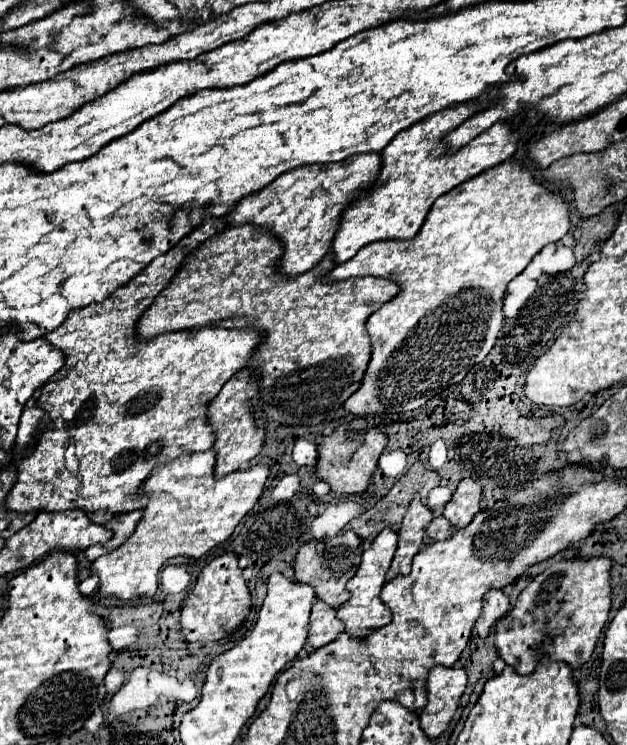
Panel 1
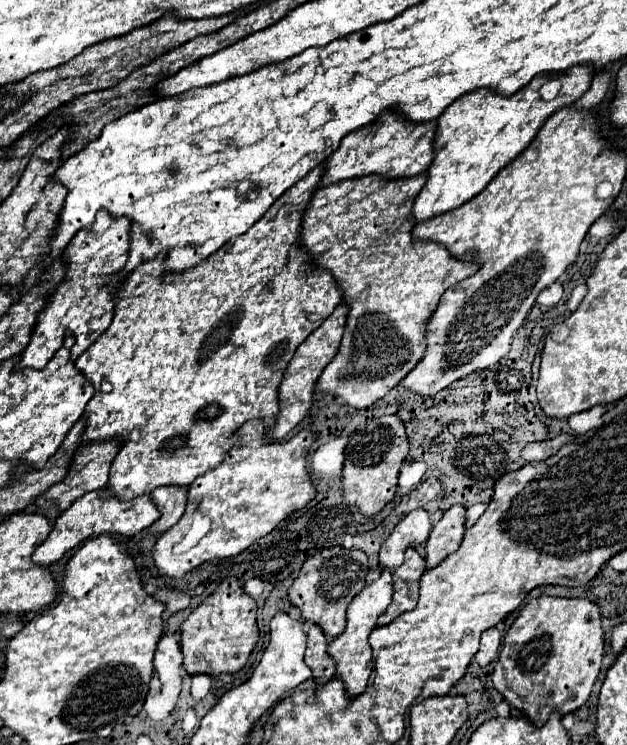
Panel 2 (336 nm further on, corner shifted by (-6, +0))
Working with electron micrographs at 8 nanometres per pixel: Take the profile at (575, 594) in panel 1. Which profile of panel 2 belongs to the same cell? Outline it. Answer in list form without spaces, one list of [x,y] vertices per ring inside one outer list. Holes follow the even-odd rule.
[[[537,597],[531,599],[519,613],[515,623],[505,635],[503,649],[495,663],[493,685],[503,695],[503,699],[521,711],[535,727],[541,727],[553,711],[567,715],[577,711],[591,695],[593,683],[599,675],[603,659],[603,629],[599,607],[589,599],[563,599],[563,597]]]

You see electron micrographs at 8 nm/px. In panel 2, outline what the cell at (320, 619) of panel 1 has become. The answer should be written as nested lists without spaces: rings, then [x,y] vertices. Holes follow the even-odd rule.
[[[311,625],[307,633],[305,663],[311,667],[315,683],[327,683],[335,677],[335,663],[327,655],[327,637],[317,625]]]

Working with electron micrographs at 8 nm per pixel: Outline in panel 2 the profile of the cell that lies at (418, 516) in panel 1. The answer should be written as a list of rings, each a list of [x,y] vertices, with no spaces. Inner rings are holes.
[[[405,551],[405,561],[401,567],[393,571],[393,601],[385,609],[385,613],[377,619],[377,625],[387,625],[401,613],[413,609],[417,605],[419,595],[419,579],[425,573],[425,559],[415,551]]]

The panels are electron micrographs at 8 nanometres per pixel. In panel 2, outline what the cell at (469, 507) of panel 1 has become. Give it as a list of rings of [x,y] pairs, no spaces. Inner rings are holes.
[[[453,505],[443,517],[433,525],[433,531],[427,539],[427,569],[437,567],[449,553],[457,551],[465,533],[465,507]]]

